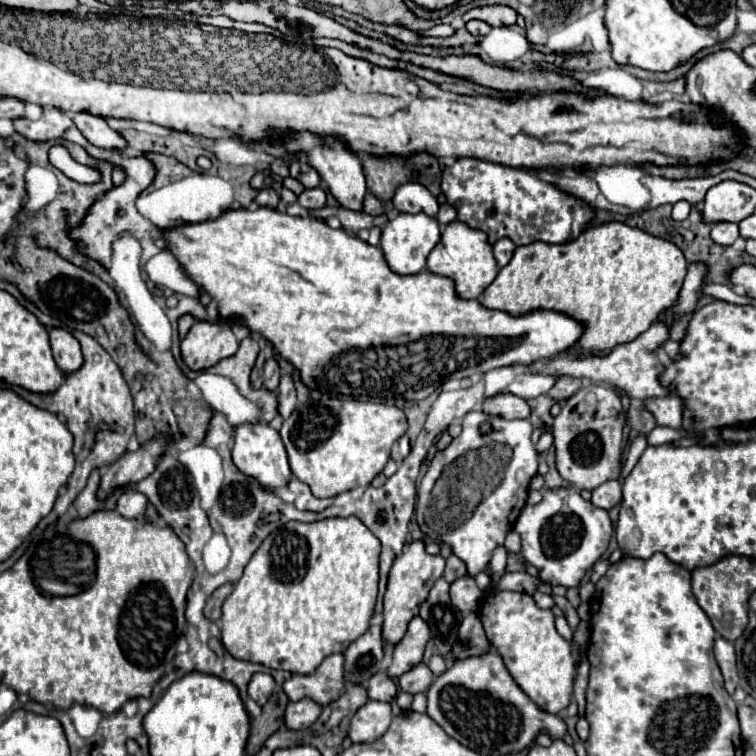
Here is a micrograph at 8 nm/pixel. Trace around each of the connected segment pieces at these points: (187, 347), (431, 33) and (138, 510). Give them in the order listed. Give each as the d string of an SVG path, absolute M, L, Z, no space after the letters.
M195 321L187 337L181 339L181 355L189 369L207 369L237 351L239 343L231 331L231 325L219 325L209 321Z
M439 24L431 29L422 31L423 35L429 37L448 37L455 33L456 29L448 24Z
M125 489L117 499L117 511L129 519L143 517L145 505L147 505L147 497L135 489Z

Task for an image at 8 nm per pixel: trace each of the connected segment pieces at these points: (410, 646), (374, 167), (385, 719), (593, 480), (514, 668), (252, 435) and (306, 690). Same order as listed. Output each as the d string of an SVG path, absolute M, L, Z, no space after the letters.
M413 617L407 633L393 647L393 661L387 669L387 675L389 677L399 677L405 671L409 671L411 667L419 665L421 659L423 659L423 651L425 651L425 645L427 645L429 637L431 637L431 633L429 633L427 623L421 617Z
M415 153L411 157L363 157L367 189L381 201L391 201L395 189L403 183L417 181L433 195L441 193L439 161L431 153Z
M369 699L351 719L351 729L349 737L353 743L365 743L365 741L375 741L381 737L389 725L391 725L393 713L389 703L373 701Z
M585 385L567 399L559 417L553 421L557 471L575 489L593 491L609 479L619 479L623 471L621 441L625 427L625 411L613 389L603 385Z
M499 591L485 599L481 607L481 621L489 643L503 657L509 673L527 697L549 713L567 709L573 695L575 659L571 655L571 643L565 641L555 629L555 615L539 609L527 593Z
M245 423L235 427L235 445L233 445L233 463L239 467L241 473L255 477L263 487L277 489L287 485L291 477L291 469L287 463L287 453L279 433L269 427L267 423Z
M335 653L325 657L325 661L309 675L293 675L283 683L283 691L291 701L299 701L303 697L313 699L319 705L327 705L339 697L345 687L343 679L343 655Z

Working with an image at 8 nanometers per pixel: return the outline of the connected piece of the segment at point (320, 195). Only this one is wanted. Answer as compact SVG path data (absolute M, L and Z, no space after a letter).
M321 187L305 189L299 195L299 205L305 207L305 209L321 209L325 205L325 191Z

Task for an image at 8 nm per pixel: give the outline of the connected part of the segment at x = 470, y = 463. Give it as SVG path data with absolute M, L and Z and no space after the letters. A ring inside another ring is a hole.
M477 409L463 417L461 427L461 435L455 437L449 445L449 453L457 457L451 461L455 469L443 469L447 465L443 451L435 453L417 489L415 519L425 535L439 541L443 539L451 545L453 553L465 561L469 575L477 575L479 571L485 571L493 549L503 543L527 501L531 477L537 473L537 451L531 441L533 425L527 419L507 421L501 417L485 415ZM485 421L491 423L493 429L493 441L489 443L479 431L479 425ZM469 449L475 451L467 453Z

